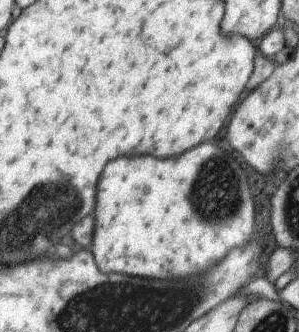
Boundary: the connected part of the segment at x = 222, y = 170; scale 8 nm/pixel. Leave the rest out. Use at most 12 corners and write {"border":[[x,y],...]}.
{"border":[[213,143],[117,157],[97,181],[103,273],[187,277],[253,237]]}

